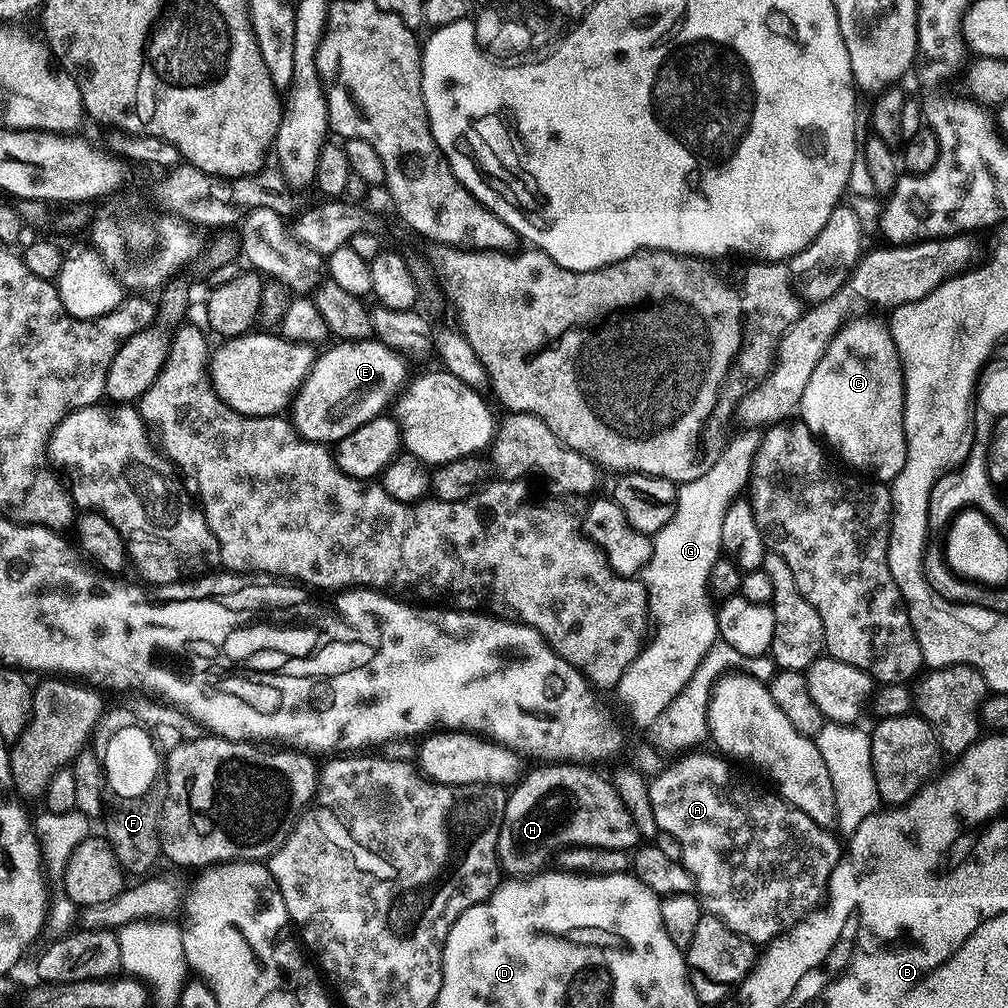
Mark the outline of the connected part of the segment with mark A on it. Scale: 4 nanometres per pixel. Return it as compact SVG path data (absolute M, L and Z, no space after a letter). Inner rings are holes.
M692 750L687 754L681 755L679 758L676 758L681 758L681 760L674 761L673 764L665 770L665 772L660 772L656 777L654 775L651 777L648 789L650 790L650 806L654 806L654 818L656 819L657 829L659 829L659 831L661 832L665 832L666 834L674 834L674 838L678 838L678 842L682 846L682 863L689 875L692 876L692 880L695 884L694 892L702 905L703 911L707 913L707 915L716 916L722 922L726 922L726 926L730 926L730 930L734 930L738 934L742 934L746 939L751 940L753 944L757 946L767 945L769 940L774 940L778 936L785 935L785 933L791 930L792 927L797 924L797 922L804 919L804 917L807 916L809 912L813 911L813 909L815 909L817 905L819 905L821 901L825 899L828 890L828 879L830 878L830 874L834 870L834 866L836 865L836 863L838 863L838 861L840 861L842 855L841 841L839 844L839 842L831 836L833 833L829 831L829 829L820 826L818 822L814 820L814 818L810 818L810 814L804 814L802 810L795 808L793 804L783 800L781 796L779 796L779 794L777 794L775 791L769 790L769 792L767 792L766 789L759 788L758 785L751 784L751 782L748 780L743 780L743 778L740 777L739 774L731 768L731 766L733 767L733 765L729 763L729 761L725 759L723 755L715 754L716 756L711 756L711 754L708 752L700 751L702 750Z

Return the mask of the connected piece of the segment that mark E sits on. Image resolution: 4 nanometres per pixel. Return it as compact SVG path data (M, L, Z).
M340 340L333 348L325 347L317 355L307 378L300 383L290 405L293 428L315 444L334 446L358 426L381 415L395 401L405 385L405 357L381 340Z

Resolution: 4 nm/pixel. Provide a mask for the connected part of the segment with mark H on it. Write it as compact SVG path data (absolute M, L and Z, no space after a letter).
M544 762L533 772L525 771L518 783L508 792L506 814L500 831L500 867L509 877L523 878L543 869L554 853L573 845L586 848L623 848L632 850L641 843L642 837L630 810L618 798L611 779L599 776L595 767L580 762Z

